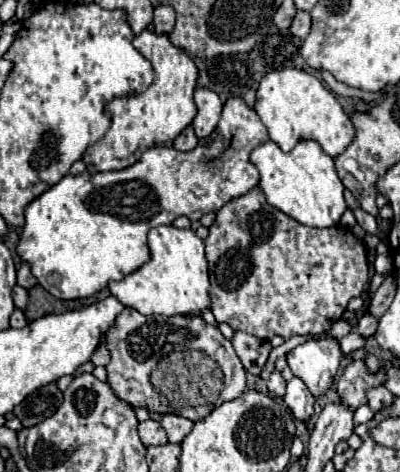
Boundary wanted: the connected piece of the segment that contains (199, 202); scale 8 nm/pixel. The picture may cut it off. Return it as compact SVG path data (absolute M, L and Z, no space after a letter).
M231 97L223 105L223 115L221 115L221 121L219 121L217 129L207 139L201 139L199 145L195 149L191 149L191 151L179 153L173 147L153 147L153 149L143 151L139 161L135 165L129 165L127 169L95 173L95 175L91 175L87 171L81 173L81 175L65 175L57 185L53 185L49 191L45 191L41 197L37 197L33 203L27 205L27 209L25 209L25 227L23 227L19 245L17 245L17 253L21 255L21 259L25 259L31 265L31 271L37 277L39 285L43 289L47 289L53 297L57 297L57 299L83 299L83 297L91 297L91 295L99 293L101 289L105 289L109 281L121 281L123 277L131 275L135 269L139 269L141 265L145 265L151 259L151 253L147 249L147 233L149 233L151 227L155 227L155 225L171 225L181 215L185 215L191 221L199 221L205 213L219 211L227 201L231 201L235 197L241 197L247 191L251 191L259 183L259 171L255 169L255 165L251 165L249 155L251 155L251 149L255 149L255 145L263 145L263 141L269 141L269 133L267 133L265 125L261 123L259 115L241 97Z

